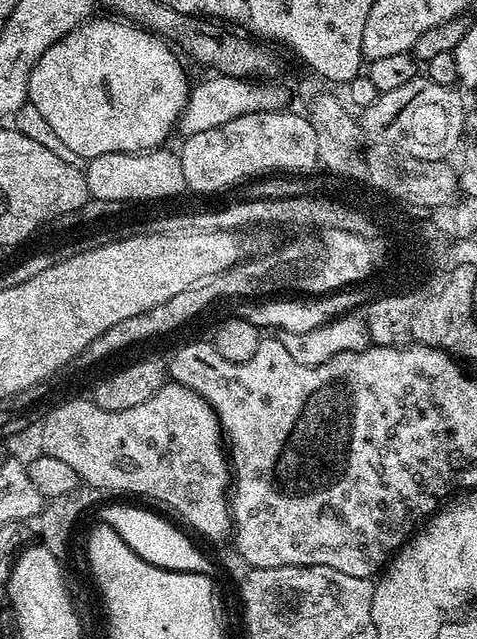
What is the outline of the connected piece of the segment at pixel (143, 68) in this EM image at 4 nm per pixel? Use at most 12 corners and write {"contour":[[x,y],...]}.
{"contour":[[92,17],[27,98],[83,161],[153,151],[189,82],[172,44]]}

